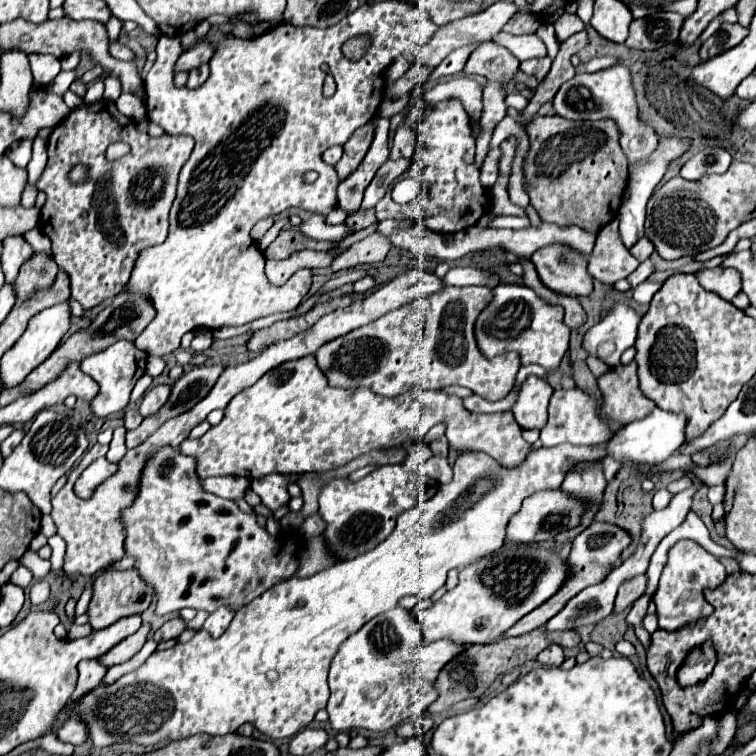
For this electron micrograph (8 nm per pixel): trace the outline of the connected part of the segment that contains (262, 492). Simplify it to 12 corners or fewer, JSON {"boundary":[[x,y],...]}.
{"boundary":[[287,474],[253,480],[253,492],[275,512],[289,504]]}

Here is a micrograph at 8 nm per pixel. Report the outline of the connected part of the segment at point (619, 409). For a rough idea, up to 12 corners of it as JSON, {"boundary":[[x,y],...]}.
{"boundary":[[637,364],[599,378],[601,416],[629,424],[657,406],[639,390]]}

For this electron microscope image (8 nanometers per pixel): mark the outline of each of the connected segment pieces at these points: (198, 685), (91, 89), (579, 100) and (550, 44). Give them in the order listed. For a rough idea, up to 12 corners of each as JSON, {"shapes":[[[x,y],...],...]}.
{"shapes":[[[463,452],[379,546],[67,714],[93,748],[311,724],[341,642],[503,546],[567,460]],[[103,78],[87,86],[83,96],[85,104],[99,102],[103,98]],[[629,68],[577,72],[553,98],[569,120],[613,118],[629,170],[657,148]],[[543,23],[535,34],[554,60],[560,46],[552,24]]]}

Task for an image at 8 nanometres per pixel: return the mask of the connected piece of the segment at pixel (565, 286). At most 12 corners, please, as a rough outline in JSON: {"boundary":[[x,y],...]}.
{"boundary":[[543,246],[533,252],[541,282],[567,296],[593,292],[587,256]]}

